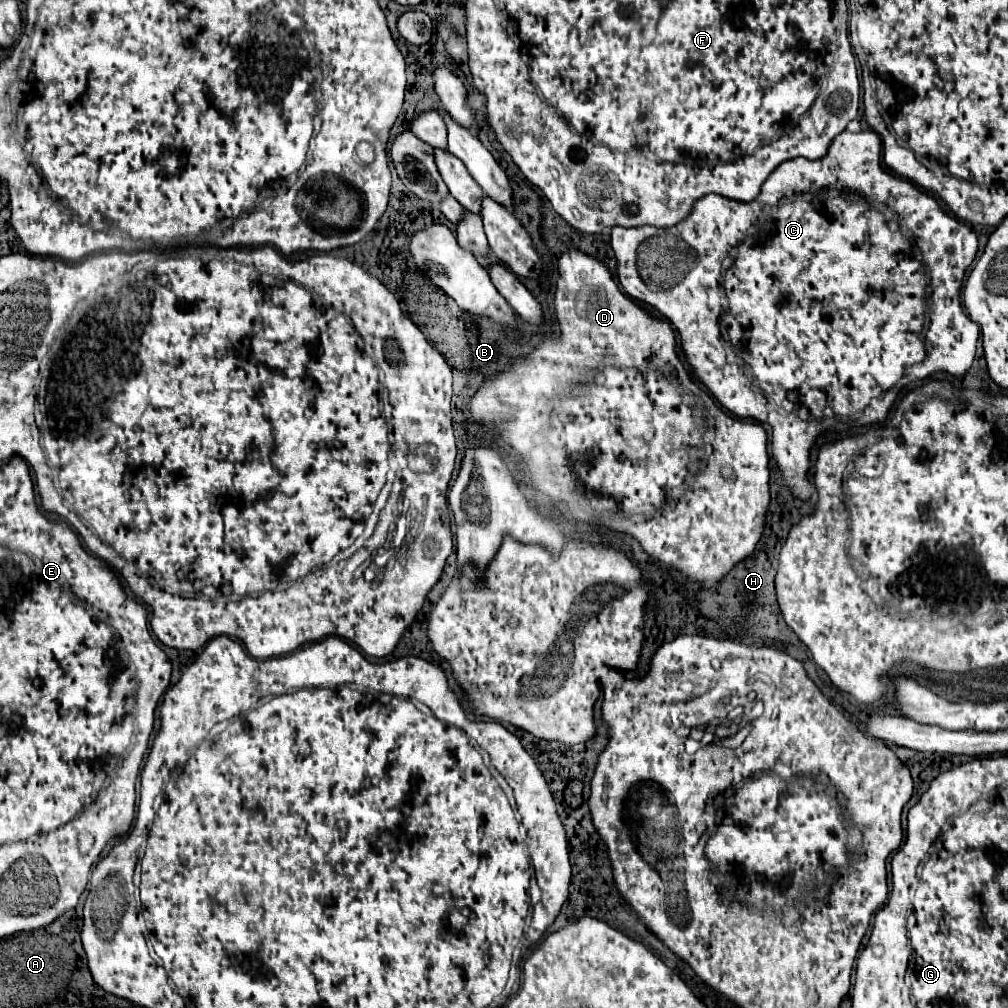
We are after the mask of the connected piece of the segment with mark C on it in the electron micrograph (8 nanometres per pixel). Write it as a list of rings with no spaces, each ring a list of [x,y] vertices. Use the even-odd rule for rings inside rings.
[[[842,131],[830,143],[830,149],[824,155],[824,159],[810,161],[810,159],[804,159],[804,157],[796,157],[796,159],[784,161],[780,167],[776,167],[768,175],[766,183],[762,185],[762,191],[750,203],[738,203],[738,201],[732,201],[732,199],[722,199],[722,195],[706,195],[706,197],[698,199],[692,205],[692,211],[690,211],[690,215],[686,219],[682,219],[680,223],[676,223],[672,227],[666,227],[666,229],[664,227],[660,229],[660,227],[654,227],[654,225],[642,225],[642,227],[634,227],[634,229],[614,227],[610,231],[610,247],[612,247],[614,257],[616,257],[616,275],[618,275],[620,283],[622,283],[622,289],[626,291],[626,295],[630,295],[634,301],[640,301],[640,303],[656,309],[678,331],[684,357],[686,357],[686,361],[690,365],[692,379],[702,383],[712,393],[712,397],[718,399],[720,405],[726,407],[732,415],[736,415],[740,419],[756,419],[756,421],[772,425],[772,457],[774,457],[774,461],[776,461],[776,465],[778,465],[778,469],[782,473],[784,485],[800,501],[808,501],[812,497],[812,493],[814,493],[814,487],[808,481],[808,471],[810,471],[810,449],[814,447],[816,439],[827,430],[837,433],[846,430],[846,427],[843,427],[843,423],[832,424],[831,419],[828,419],[828,417],[833,417],[836,414],[846,416],[850,413],[850,407],[852,406],[858,411],[864,409],[860,413],[860,419],[857,422],[858,426],[882,424],[885,422],[888,412],[898,396],[897,389],[892,387],[906,375],[908,367],[912,367],[916,363],[922,363],[930,371],[928,375],[932,375],[932,373],[948,373],[952,377],[962,379],[968,373],[968,369],[970,369],[972,361],[974,361],[976,341],[978,341],[980,329],[978,329],[978,325],[974,321],[971,321],[966,316],[963,304],[960,303],[960,295],[962,295],[960,291],[962,291],[966,269],[972,265],[972,261],[974,261],[974,257],[978,253],[978,237],[976,237],[976,233],[972,231],[970,225],[966,225],[964,221],[958,221],[956,217],[950,217],[930,193],[918,189],[910,181],[904,181],[904,179],[894,177],[888,171],[884,171],[884,167],[882,167],[882,143],[880,143],[880,137],[874,131],[860,131],[860,133]],[[890,205],[892,211],[896,213],[896,221],[904,221],[908,225],[908,231],[914,233],[916,243],[920,243],[922,259],[910,259],[910,253],[914,249],[910,237],[902,233],[900,223],[890,221],[886,211],[882,211],[882,209],[888,209]],[[734,247],[736,247],[736,255],[734,255],[732,267],[726,269],[726,255]],[[926,267],[930,269],[930,279],[932,279],[932,289],[934,291],[932,291],[932,297],[928,299],[928,305],[932,309],[932,317],[930,317],[930,325],[928,325],[928,331],[926,331],[926,343],[922,343],[922,323],[926,323]],[[720,315],[722,315],[722,327],[724,327],[726,341],[730,341],[730,347],[732,347],[734,355],[742,361],[744,369],[748,373],[752,373],[754,379],[744,375],[742,365],[728,361],[728,355],[730,355],[728,349],[730,347],[722,339],[722,333],[720,333]],[[786,405],[790,405],[790,409],[800,419],[794,413],[780,413],[778,411],[778,407],[784,409]]]

